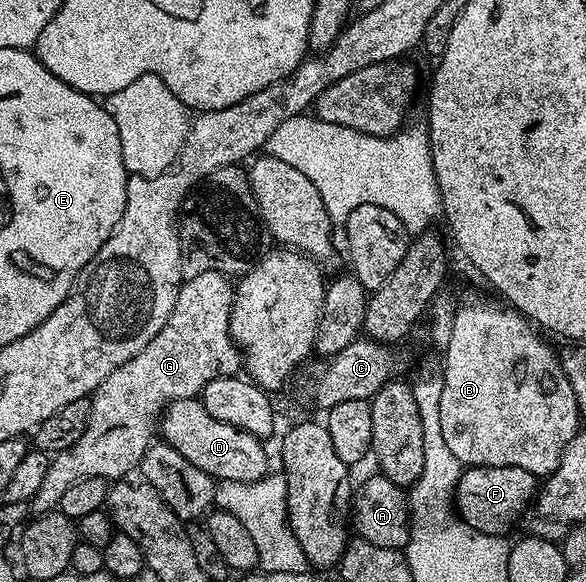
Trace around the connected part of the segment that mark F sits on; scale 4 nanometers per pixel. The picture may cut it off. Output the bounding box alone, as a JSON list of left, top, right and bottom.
[455,467,538,536]

